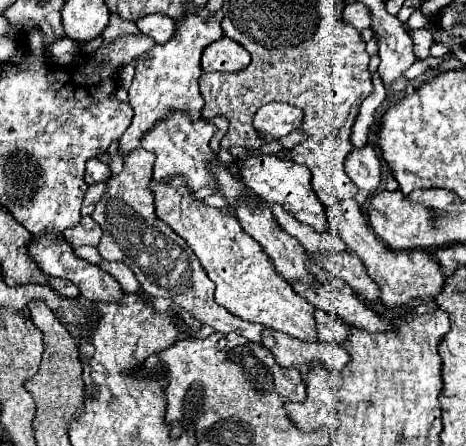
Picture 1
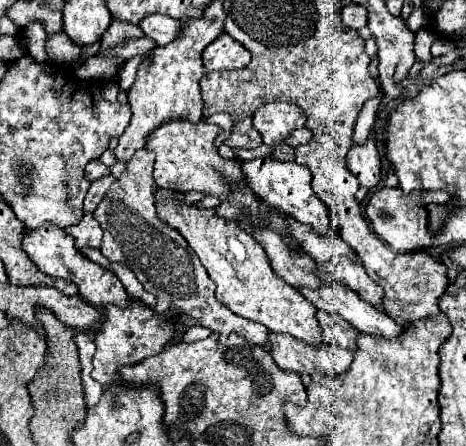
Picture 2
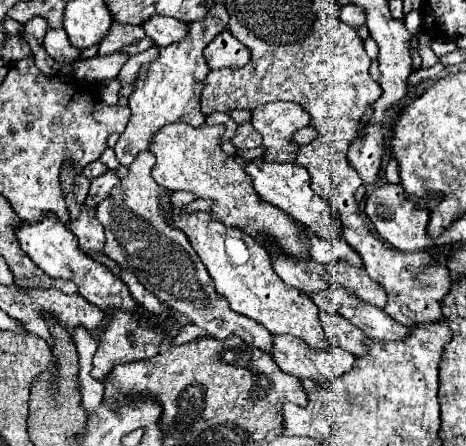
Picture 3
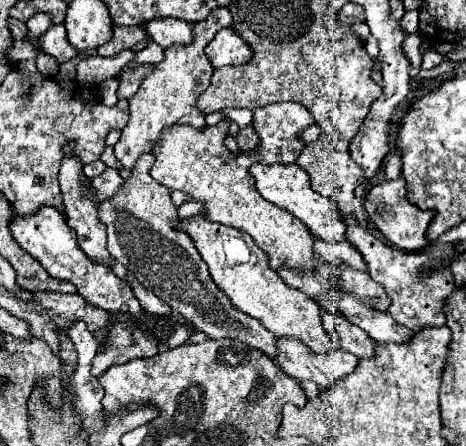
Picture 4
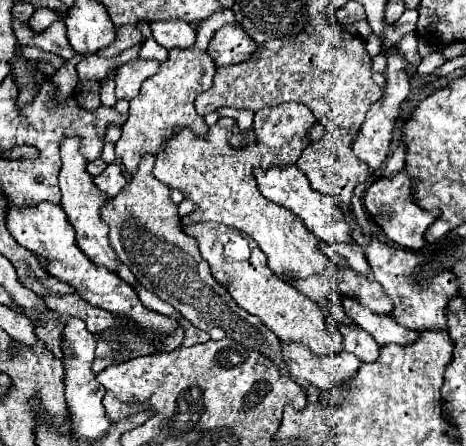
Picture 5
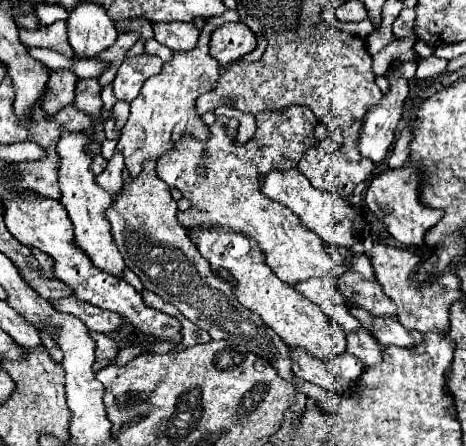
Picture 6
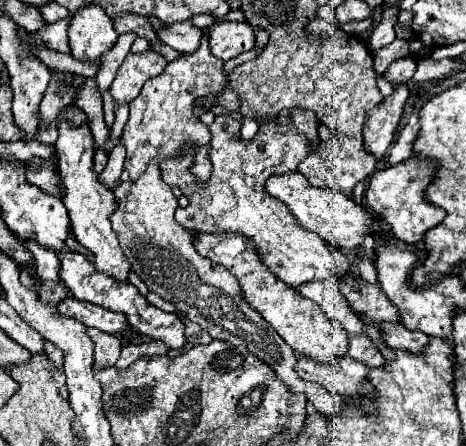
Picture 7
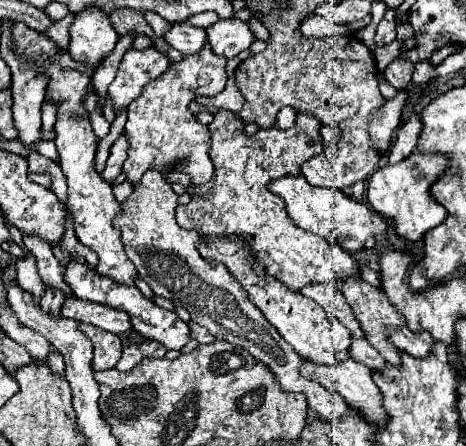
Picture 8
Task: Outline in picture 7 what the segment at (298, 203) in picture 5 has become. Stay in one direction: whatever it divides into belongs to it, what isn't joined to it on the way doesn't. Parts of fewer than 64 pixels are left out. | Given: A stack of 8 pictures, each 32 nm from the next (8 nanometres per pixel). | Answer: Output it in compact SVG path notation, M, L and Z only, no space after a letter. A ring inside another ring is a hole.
M286 172L286 174L272 174L266 180L266 188L264 188L270 196L274 196L276 200L282 200L288 210L292 212L292 216L310 232L318 234L320 238L324 238L328 244L332 246L342 246L342 248L356 248L364 242L364 238L368 234L374 232L374 228L378 226L374 222L374 218L370 216L370 212L366 212L362 206L354 204L348 196L334 192L334 190L320 190L314 188L312 184L308 184L308 180L300 174L300 172Z

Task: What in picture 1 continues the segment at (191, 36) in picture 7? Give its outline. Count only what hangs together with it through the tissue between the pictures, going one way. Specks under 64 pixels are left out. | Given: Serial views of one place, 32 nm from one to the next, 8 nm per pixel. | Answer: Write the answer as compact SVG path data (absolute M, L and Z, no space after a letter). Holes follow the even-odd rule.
M148 14L148 16L140 18L136 22L136 26L144 36L150 36L156 44L164 44L166 40L170 40L176 30L174 20L164 14Z

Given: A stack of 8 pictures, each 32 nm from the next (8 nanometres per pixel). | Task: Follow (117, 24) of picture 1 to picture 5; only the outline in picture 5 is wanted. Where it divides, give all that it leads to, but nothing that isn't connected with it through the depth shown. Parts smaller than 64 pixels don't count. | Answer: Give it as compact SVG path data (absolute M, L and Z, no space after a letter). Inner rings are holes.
M120 26L116 30L116 40L108 46L108 48L102 48L98 52L98 56L104 56L104 58L114 58L118 56L122 50L126 48L132 48L134 44L140 44L144 40L142 32L138 32L136 26Z

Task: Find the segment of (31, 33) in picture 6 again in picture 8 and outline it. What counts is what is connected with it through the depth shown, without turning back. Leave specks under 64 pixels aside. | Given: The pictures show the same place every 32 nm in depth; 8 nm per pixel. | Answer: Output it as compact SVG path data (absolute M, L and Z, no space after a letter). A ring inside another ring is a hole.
M69 13L66 18L54 22L48 30L44 30L44 34L48 34L52 42L60 42L60 50L62 50L62 52L68 50L68 28L70 28L74 16L75 14Z

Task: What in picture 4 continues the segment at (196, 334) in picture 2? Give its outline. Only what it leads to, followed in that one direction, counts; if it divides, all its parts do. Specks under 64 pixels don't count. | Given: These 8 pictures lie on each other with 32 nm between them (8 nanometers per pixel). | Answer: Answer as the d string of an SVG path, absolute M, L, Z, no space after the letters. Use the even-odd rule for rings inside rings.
M189 325L177 327L168 339L167 345L169 348L175 348L176 346L184 344L195 330L197 329L194 326Z

